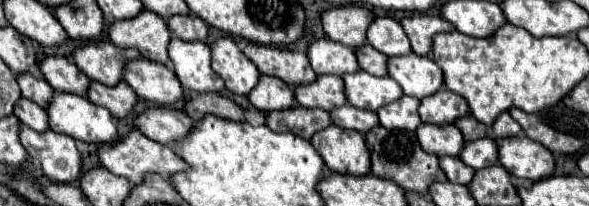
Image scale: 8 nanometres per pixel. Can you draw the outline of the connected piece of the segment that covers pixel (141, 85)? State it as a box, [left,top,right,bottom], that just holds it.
[124,58,184,106]

